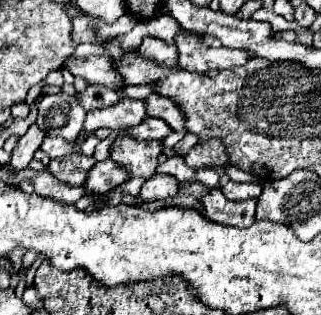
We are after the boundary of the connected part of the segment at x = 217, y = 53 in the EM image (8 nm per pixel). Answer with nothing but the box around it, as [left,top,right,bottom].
[174,33,250,73]

